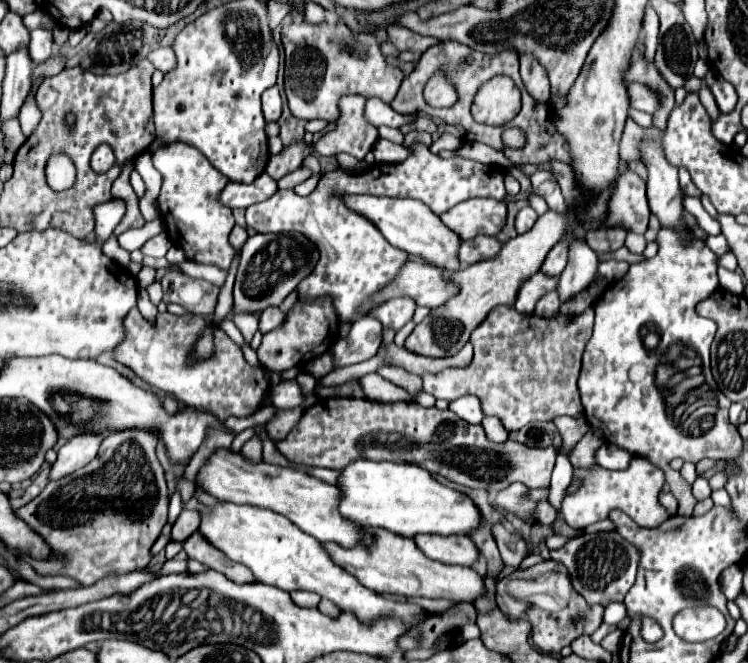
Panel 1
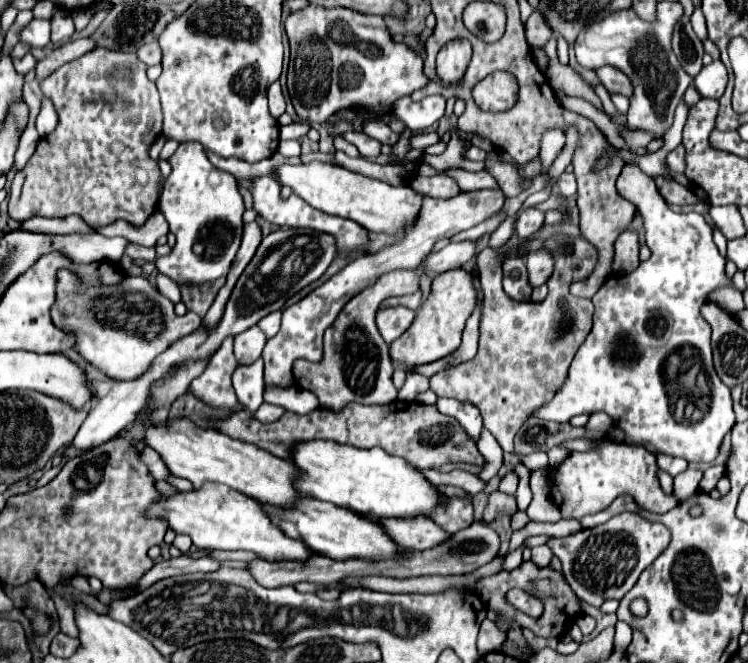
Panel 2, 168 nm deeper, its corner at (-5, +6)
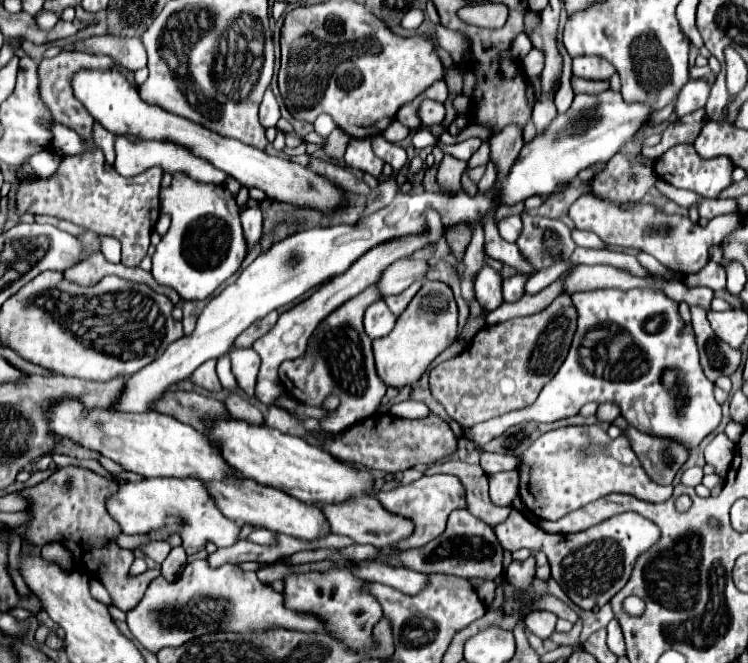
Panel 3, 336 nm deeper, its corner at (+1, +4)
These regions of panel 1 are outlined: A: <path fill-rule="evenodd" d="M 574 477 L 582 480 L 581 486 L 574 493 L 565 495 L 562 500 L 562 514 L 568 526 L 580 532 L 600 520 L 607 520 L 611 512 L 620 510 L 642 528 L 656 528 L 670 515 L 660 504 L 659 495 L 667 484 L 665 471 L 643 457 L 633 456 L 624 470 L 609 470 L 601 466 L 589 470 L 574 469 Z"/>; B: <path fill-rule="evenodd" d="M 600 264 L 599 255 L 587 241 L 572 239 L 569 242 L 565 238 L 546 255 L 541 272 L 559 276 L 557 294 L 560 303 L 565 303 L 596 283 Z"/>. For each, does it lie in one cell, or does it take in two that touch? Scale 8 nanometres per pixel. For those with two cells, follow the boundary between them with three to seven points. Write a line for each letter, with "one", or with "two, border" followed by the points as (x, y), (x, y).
A: one
B: two, border (568, 241), (567, 262), (559, 275)

